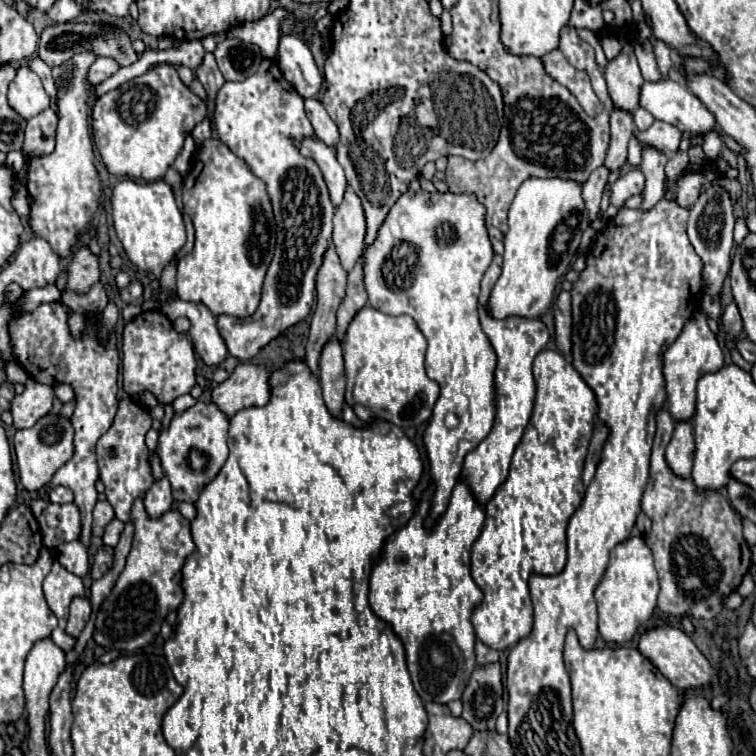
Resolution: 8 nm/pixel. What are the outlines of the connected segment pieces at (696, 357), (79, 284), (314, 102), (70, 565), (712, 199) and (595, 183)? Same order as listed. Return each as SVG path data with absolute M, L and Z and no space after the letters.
M695 312L691 320L685 324L679 338L665 350L663 356L663 374L665 374L665 390L667 390L666 408L673 420L691 420L695 412L695 384L699 376L707 372L715 372L724 365L724 354L715 334L707 324L707 316L703 312Z
M79 248L67 268L69 274L69 282L67 288L71 288L71 292L87 292L87 288L91 288L91 284L95 284L99 280L99 264L97 258L89 252L89 248Z
M305 98L305 112L307 118L311 120L311 126L315 134L329 146L333 146L339 140L339 130L337 124L327 116L327 110L317 98Z
M67 542L63 544L63 548L59 548L57 552L57 560L73 574L77 576L85 576L89 572L89 560L87 560L87 548L79 542Z
M713 182L709 184L697 198L697 202L691 208L689 214L689 222L687 222L687 234L689 240L695 248L695 252L701 256L701 260L705 262L705 270L703 270L703 278L705 278L705 292L715 296L721 292L721 286L727 278L729 272L729 264L731 264L731 248L733 248L733 204L735 200L729 196L729 192L719 184Z
M599 166L595 172L591 172L591 176L583 182L583 200L587 204L587 212L589 212L589 220L595 220L599 214L599 202L601 202L601 194L603 188L607 184L607 176L609 176L609 168L607 166Z

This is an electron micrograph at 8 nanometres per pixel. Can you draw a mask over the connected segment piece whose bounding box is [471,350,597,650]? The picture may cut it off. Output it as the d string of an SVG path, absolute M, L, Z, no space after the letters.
M541 350L533 362L533 376L537 382L533 416L525 428L519 446L515 448L507 480L497 488L493 498L485 504L487 512L485 526L471 548L471 576L483 590L481 604L473 608L471 624L475 628L477 638L495 650L505 650L509 646L515 646L521 638L525 638L531 632L533 608L527 588L529 576L559 574L565 566L567 560L565 528L571 514L577 510L577 506L583 502L585 496L585 486L581 484L581 470L597 414L597 400L593 390L583 382L579 372L563 354L555 350Z

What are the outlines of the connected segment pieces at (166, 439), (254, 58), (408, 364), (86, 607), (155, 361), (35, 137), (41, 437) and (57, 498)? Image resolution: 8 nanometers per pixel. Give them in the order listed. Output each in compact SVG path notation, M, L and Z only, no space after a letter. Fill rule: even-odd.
M197 400L195 406L187 408L183 414L175 414L165 430L159 432L157 454L161 468L171 482L173 498L177 502L195 502L199 492L211 482L227 460L227 426L229 418L215 406Z
M227 38L215 48L215 58L225 80L239 82L247 76L253 76L263 62L261 50L257 44L245 44L237 38Z
M363 306L355 314L345 334L343 356L345 356L345 376L347 376L345 402L355 410L359 420L369 422L373 418L381 418L405 430L409 426L419 426L431 418L433 406L439 398L439 384L425 374L425 366L423 366L425 350L427 350L427 340L419 332L411 316L387 316L375 310L373 306Z
M75 598L71 602L71 608L69 608L69 620L67 620L67 628L65 632L73 638L77 638L81 634L81 630L85 628L87 620L91 616L91 604L89 604L89 598Z
M149 310L133 318L123 328L123 390L129 396L151 390L161 404L191 392L195 384L195 352L185 334L175 332L171 320L161 310Z
M53 108L43 110L41 114L33 116L27 122L25 128L25 144L21 148L23 156L29 160L33 156L43 156L53 152L55 148L55 126L57 126L57 114Z
M49 412L47 416L39 418L33 428L17 430L13 446L15 446L15 454L17 454L21 484L29 492L35 492L35 490L47 486L51 482L53 474L73 456L73 426L71 426L71 420L63 418L61 414Z
M55 486L49 490L49 500L57 502L57 504L65 504L65 502L73 502L73 492L65 486Z

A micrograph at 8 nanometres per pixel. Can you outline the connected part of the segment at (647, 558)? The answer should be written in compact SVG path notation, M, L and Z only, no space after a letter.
M631 536L619 542L611 550L611 560L601 578L595 600L599 610L599 634L607 644L623 644L631 640L639 626L647 622L657 606L657 592L659 592L659 578L653 566L653 554L645 544L643 536Z

